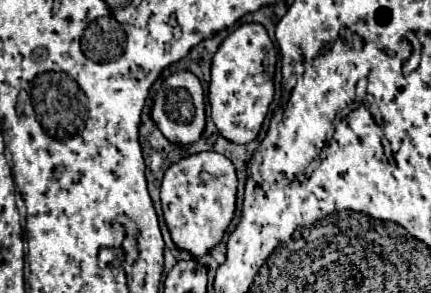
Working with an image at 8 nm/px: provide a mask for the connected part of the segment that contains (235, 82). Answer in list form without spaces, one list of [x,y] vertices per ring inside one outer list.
[[[243,23],[221,43],[211,63],[209,103],[211,117],[219,133],[233,143],[249,143],[257,137],[269,103],[273,101],[275,47],[261,23]]]

